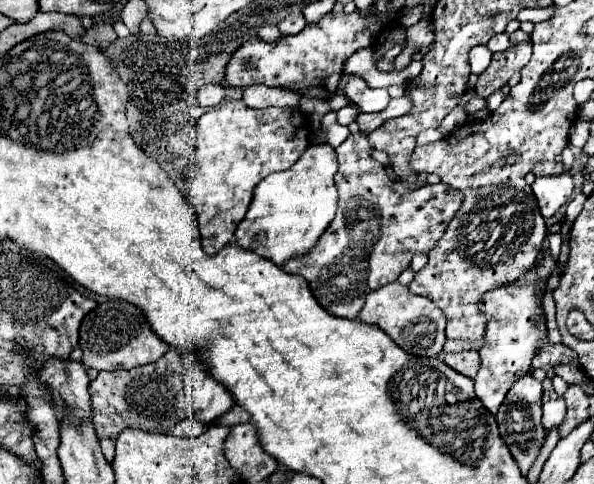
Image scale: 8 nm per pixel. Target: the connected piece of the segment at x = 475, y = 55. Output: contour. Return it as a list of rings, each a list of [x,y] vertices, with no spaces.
[[[474,46],[474,50],[470,50],[470,70],[472,74],[482,74],[488,64],[490,64],[492,52],[486,46]]]

